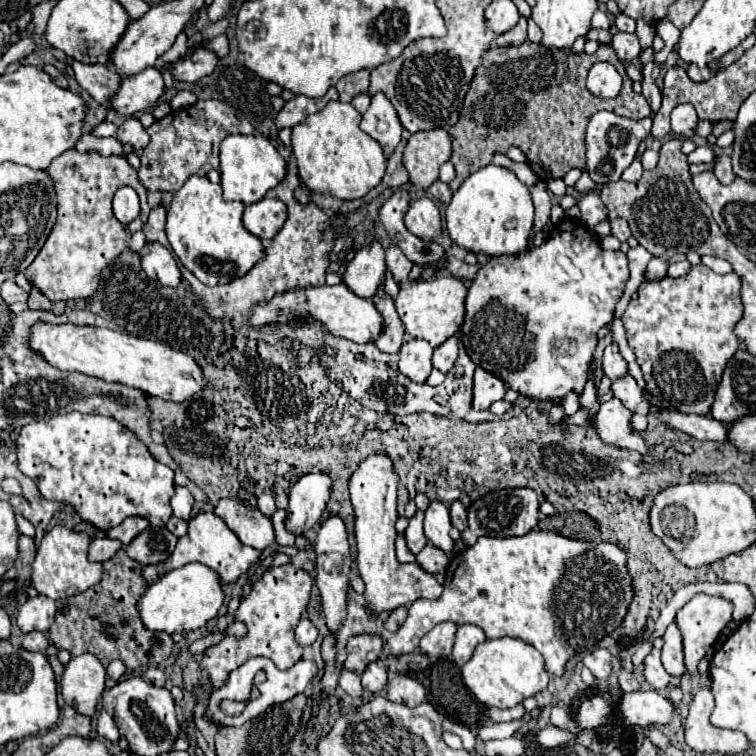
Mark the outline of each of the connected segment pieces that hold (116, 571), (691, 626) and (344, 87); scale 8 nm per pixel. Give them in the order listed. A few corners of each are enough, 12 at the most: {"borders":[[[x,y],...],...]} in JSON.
{"borders":[[[121,548],[57,600],[49,638],[103,666],[161,664],[173,638],[137,614],[147,582]],[[693,596],[677,610],[687,672],[731,622],[733,604]],[[369,70],[343,76],[335,84],[341,102],[367,92]]]}

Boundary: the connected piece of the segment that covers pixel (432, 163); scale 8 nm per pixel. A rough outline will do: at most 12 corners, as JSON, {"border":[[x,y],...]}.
{"border":[[443,128],[417,132],[403,166],[417,188],[439,178],[451,158]]}

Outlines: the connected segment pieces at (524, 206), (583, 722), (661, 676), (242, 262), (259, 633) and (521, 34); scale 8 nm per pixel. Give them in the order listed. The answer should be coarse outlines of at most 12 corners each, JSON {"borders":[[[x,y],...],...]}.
{"borders":[[[507,168],[471,174],[445,210],[473,254],[527,248],[529,188]],[[597,694],[579,706],[575,720],[593,730],[607,722],[611,702]],[[657,648],[643,662],[644,676],[653,688],[673,682],[665,672]],[[191,176],[167,212],[179,262],[227,284],[263,258],[243,202]],[[295,564],[273,566],[233,618],[249,632],[205,650],[215,688],[253,656],[281,670],[301,660],[295,630],[313,578]],[[521,18],[497,46],[521,46],[527,40],[527,20]]]}

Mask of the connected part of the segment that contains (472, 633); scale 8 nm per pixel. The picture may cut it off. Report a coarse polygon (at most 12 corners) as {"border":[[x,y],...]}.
{"border":[[475,624],[457,626],[451,652],[453,662],[463,666],[475,646],[485,640]]}

